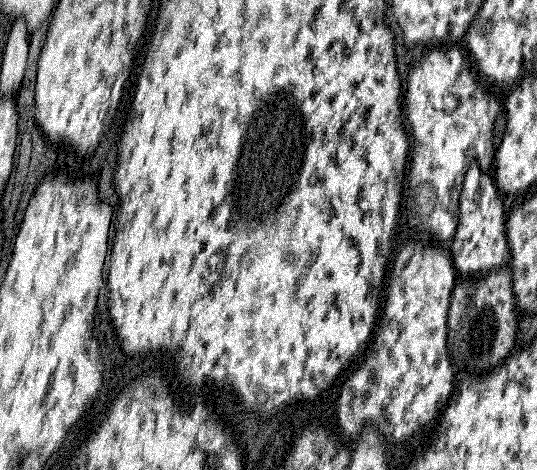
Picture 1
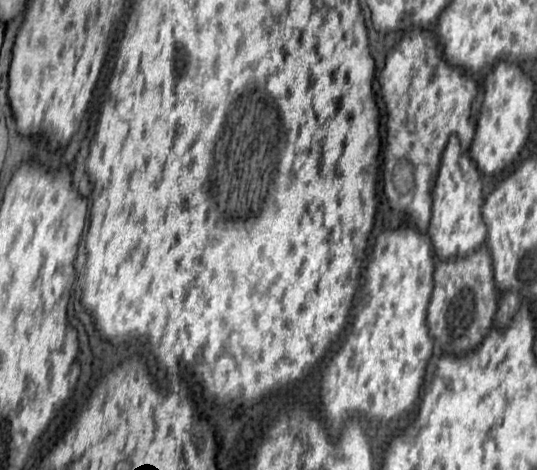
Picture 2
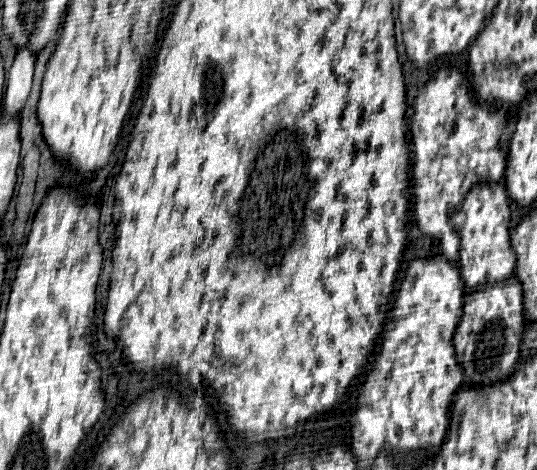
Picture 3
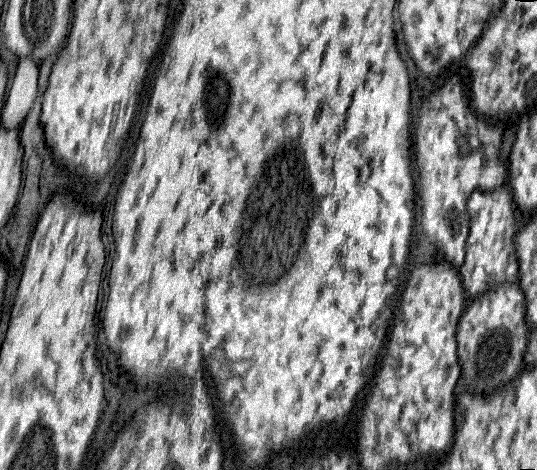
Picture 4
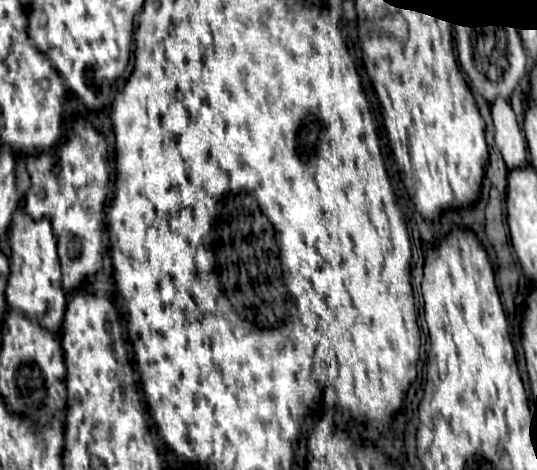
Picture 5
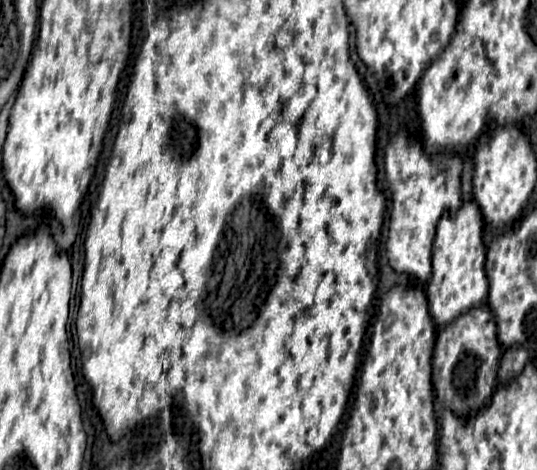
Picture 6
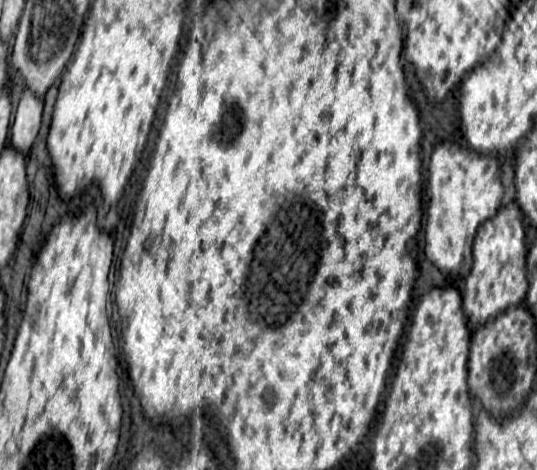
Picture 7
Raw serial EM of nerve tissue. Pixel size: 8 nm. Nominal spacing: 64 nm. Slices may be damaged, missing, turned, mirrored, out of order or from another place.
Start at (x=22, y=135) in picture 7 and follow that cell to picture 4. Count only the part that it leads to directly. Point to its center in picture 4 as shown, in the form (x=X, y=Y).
(x=19, y=99)

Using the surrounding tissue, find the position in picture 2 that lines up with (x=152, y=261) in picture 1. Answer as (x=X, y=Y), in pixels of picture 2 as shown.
(x=126, y=241)

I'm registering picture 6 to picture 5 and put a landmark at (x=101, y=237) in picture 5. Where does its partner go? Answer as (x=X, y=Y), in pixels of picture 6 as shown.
(x=387, y=224)

